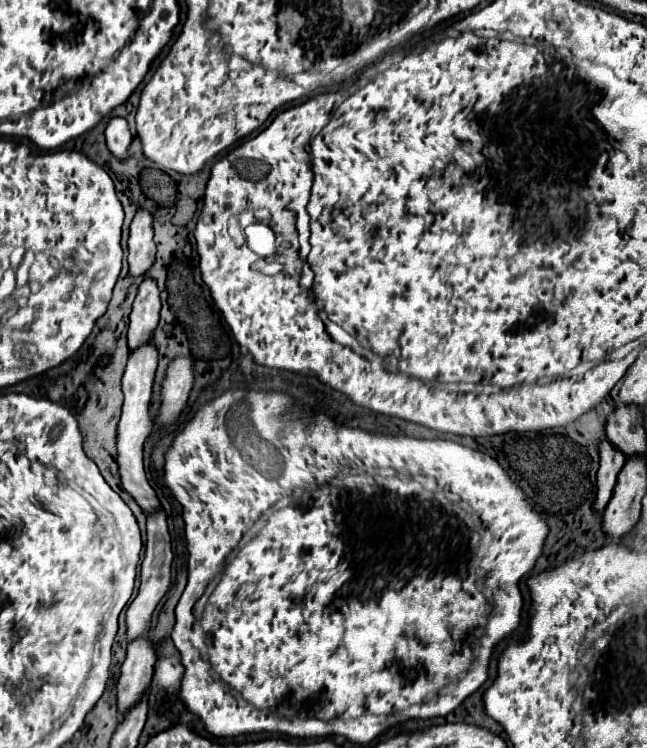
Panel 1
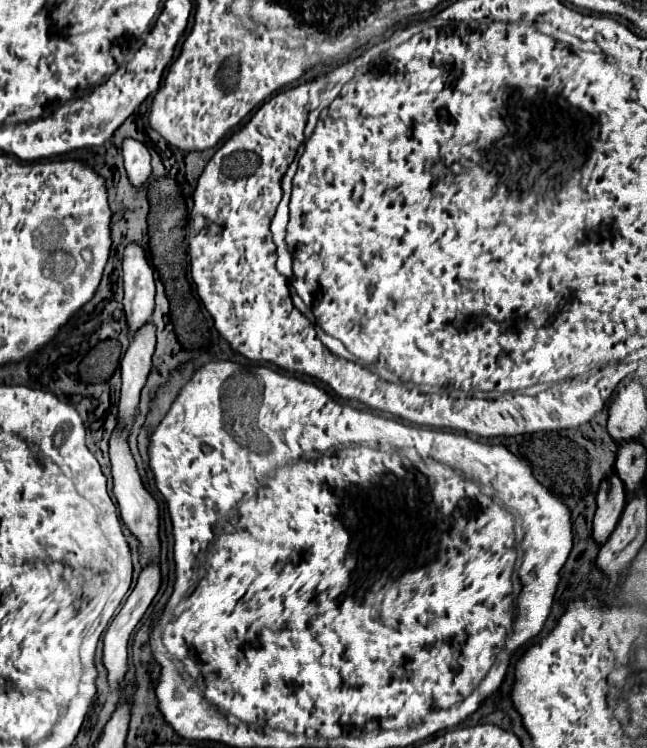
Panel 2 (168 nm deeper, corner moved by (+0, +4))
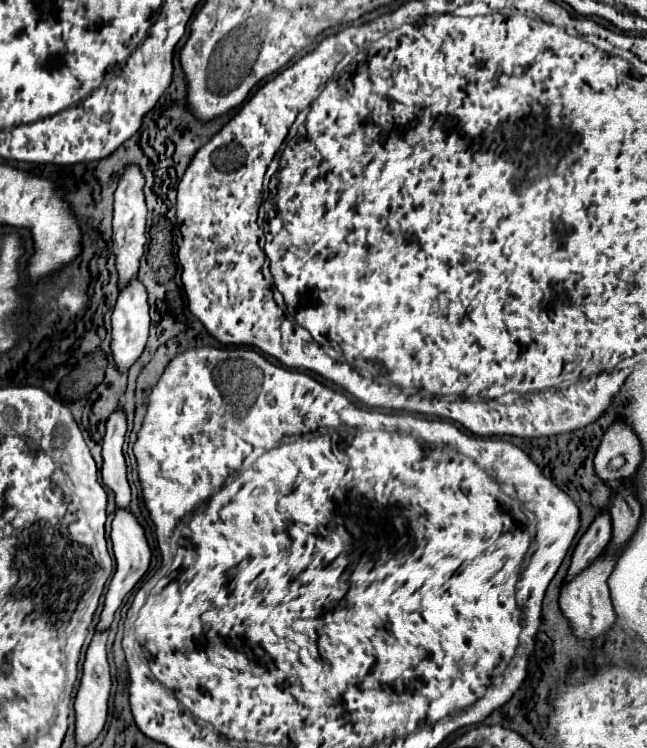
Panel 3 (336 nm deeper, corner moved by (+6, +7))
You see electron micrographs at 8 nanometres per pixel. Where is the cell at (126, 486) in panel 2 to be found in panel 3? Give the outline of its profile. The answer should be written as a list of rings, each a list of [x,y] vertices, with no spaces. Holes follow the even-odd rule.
[[[117,510],[115,520],[113,520],[113,530],[111,530],[111,542],[113,542],[113,554],[115,554],[115,560],[117,560],[117,570],[111,578],[111,584],[109,584],[109,590],[107,590],[107,596],[105,596],[105,606],[103,606],[103,612],[101,612],[101,620],[95,628],[97,634],[109,630],[115,610],[121,606],[123,598],[135,588],[135,584],[143,578],[143,574],[149,568],[149,560],[151,560],[151,550],[147,546],[145,532],[139,526],[139,522],[135,520],[135,516],[131,514],[131,510],[125,510],[125,512]]]

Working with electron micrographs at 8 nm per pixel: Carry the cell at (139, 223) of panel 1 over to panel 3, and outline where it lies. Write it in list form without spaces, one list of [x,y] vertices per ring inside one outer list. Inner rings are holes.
[[[133,280],[125,292],[119,292],[117,304],[113,308],[113,332],[111,332],[111,354],[115,360],[115,366],[121,374],[127,374],[127,370],[137,362],[137,358],[145,350],[147,334],[149,334],[149,304],[147,304],[147,292],[141,282]]]

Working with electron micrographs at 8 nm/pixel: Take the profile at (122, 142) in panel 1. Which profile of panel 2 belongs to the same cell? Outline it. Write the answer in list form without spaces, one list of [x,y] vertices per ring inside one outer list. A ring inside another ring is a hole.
[[[127,137],[127,139],[123,139],[121,151],[123,151],[125,169],[127,169],[131,183],[135,187],[143,185],[151,175],[151,157],[149,157],[147,147],[143,143],[139,143],[137,139]]]

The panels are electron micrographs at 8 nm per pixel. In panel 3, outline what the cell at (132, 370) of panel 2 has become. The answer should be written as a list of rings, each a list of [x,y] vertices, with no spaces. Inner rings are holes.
[[[113,412],[107,420],[107,432],[103,438],[103,468],[101,468],[101,482],[107,490],[115,494],[115,506],[121,510],[129,508],[131,500],[131,490],[125,472],[125,458],[123,458],[125,430],[127,422],[123,412]]]

